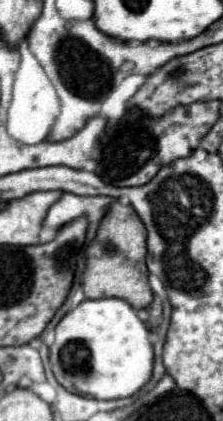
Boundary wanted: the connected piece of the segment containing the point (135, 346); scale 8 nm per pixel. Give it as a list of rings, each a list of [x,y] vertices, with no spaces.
[[[120,298],[84,300],[70,310],[56,326],[56,338],[50,346],[50,366],[56,380],[74,394],[114,400],[136,394],[152,374],[154,352],[148,328],[136,316],[136,310]]]

